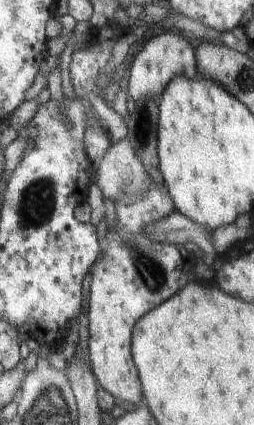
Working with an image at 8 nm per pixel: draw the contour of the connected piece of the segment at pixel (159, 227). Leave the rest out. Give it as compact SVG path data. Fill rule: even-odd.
M174 211L168 217L154 221L144 227L144 233L148 235L150 241L166 240L166 243L176 245L178 243L194 243L205 258L209 259L215 255L214 245L212 245L213 230L202 227L199 223L184 217L178 211Z

